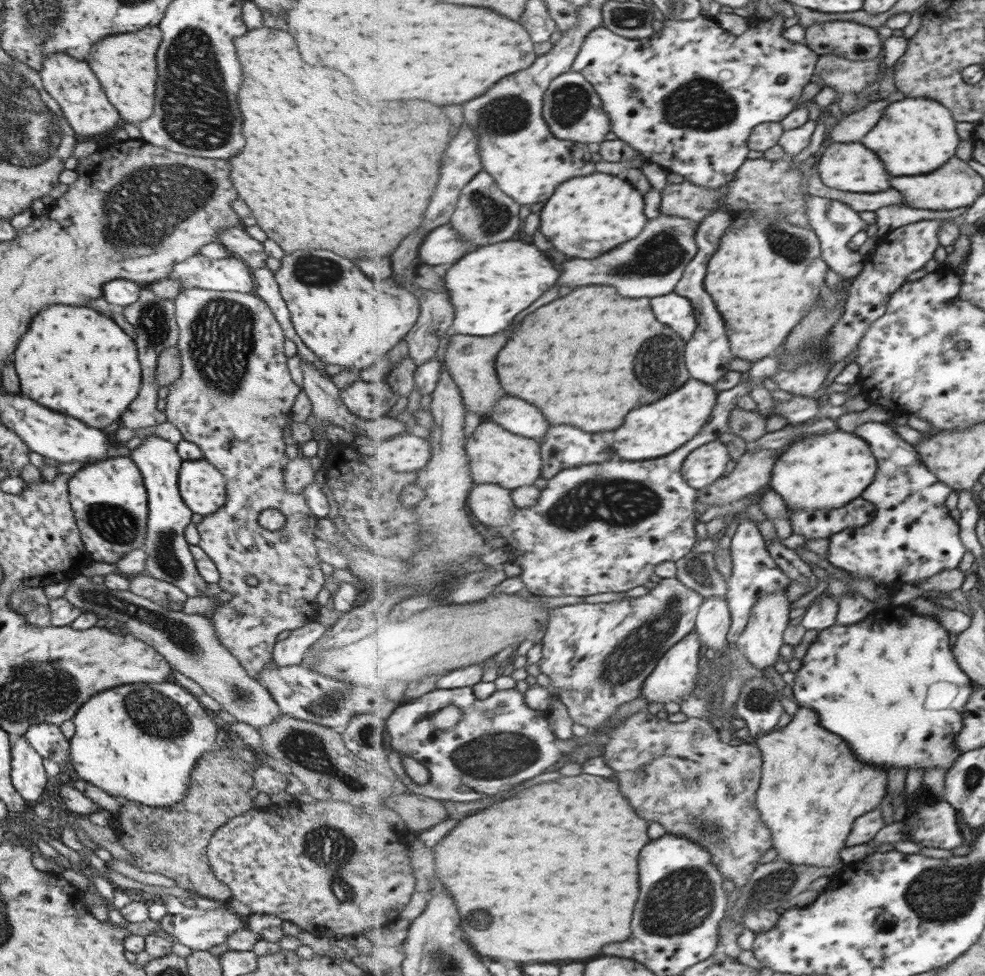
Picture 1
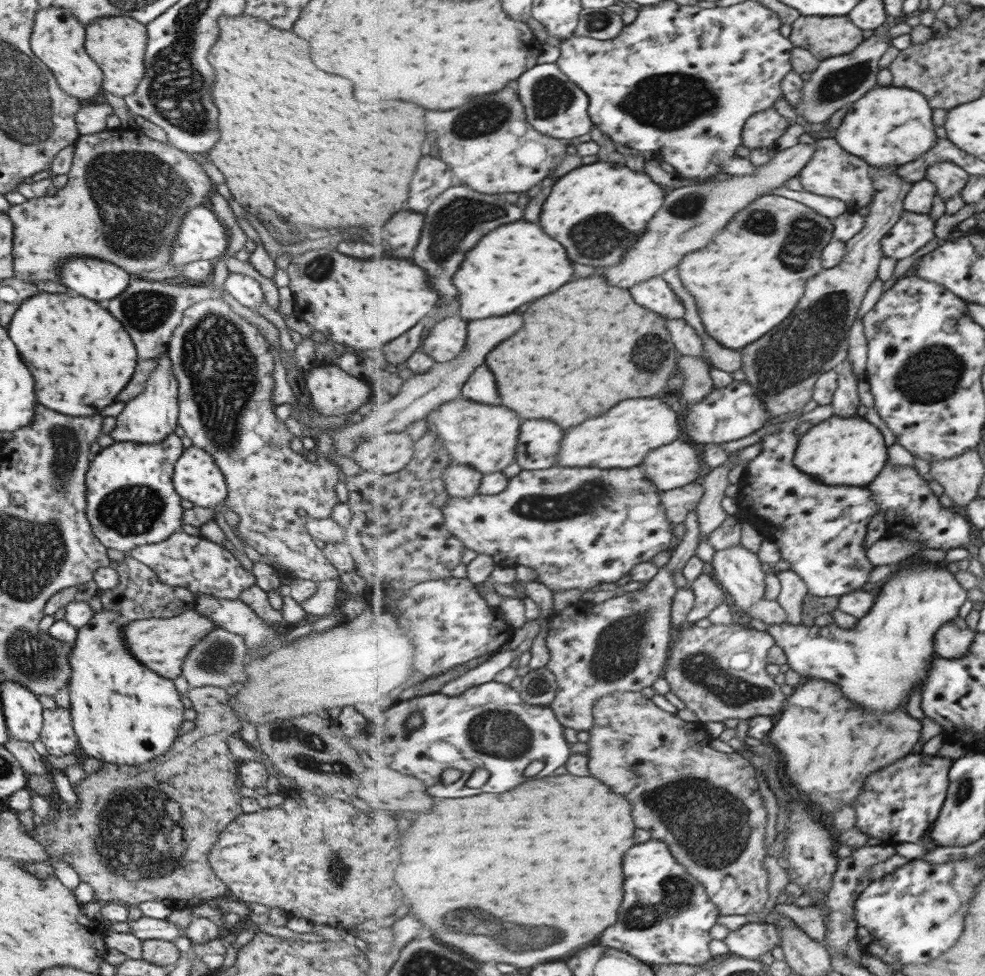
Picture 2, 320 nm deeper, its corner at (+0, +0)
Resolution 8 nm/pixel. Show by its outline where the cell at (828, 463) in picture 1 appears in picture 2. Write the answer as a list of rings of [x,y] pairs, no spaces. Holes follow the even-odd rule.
[[[833,414],[829,419],[825,419],[817,425],[813,425],[807,434],[801,438],[801,444],[797,447],[795,463],[805,474],[814,476],[823,484],[849,484],[854,487],[867,487],[884,470],[889,458],[885,446],[885,436],[883,432],[871,424],[865,417],[843,418]]]

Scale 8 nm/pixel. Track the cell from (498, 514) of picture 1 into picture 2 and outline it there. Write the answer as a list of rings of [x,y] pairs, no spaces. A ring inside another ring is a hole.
[[[453,462],[444,472],[444,481],[451,497],[472,498],[479,495],[484,473],[468,464]]]

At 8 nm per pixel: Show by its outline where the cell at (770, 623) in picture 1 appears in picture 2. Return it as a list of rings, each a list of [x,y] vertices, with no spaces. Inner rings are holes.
[[[741,545],[725,547],[715,553],[711,564],[716,579],[730,594],[735,606],[751,617],[748,610],[765,596],[765,576],[767,576],[766,565],[759,562],[757,553]]]

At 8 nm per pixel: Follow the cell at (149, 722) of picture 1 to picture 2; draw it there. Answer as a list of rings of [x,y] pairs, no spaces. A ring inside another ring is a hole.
[[[102,610],[93,613],[87,624],[76,629],[76,637],[71,645],[73,650],[69,653],[71,678],[67,686],[70,702],[68,710],[78,748],[86,756],[97,758],[103,764],[137,767],[170,750],[184,721],[185,708],[171,679],[157,676],[155,671],[145,668],[141,662],[129,656],[125,641],[122,641],[122,626],[126,626],[127,622],[119,611]]]

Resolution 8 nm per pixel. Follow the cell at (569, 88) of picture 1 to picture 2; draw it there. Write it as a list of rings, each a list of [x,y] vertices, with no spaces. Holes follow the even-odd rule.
[[[555,63],[538,64],[517,80],[520,100],[526,108],[528,121],[545,135],[556,139],[575,140],[577,136],[590,134],[594,122],[589,114],[590,98]]]

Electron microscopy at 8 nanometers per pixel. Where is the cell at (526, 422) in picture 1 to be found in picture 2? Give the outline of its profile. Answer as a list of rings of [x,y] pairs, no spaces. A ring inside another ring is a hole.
[[[479,366],[462,388],[462,394],[483,404],[501,404],[501,398],[497,394],[497,382],[493,372],[487,366]]]

